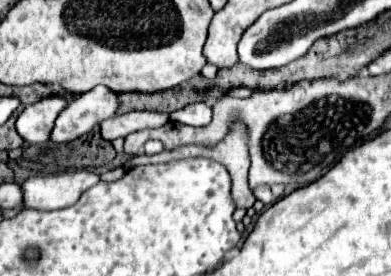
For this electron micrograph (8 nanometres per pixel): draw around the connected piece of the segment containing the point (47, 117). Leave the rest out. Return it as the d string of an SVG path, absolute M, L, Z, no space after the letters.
M61 96L43 98L27 106L17 118L17 132L27 144L43 144L49 140L57 116L67 108L67 100Z

